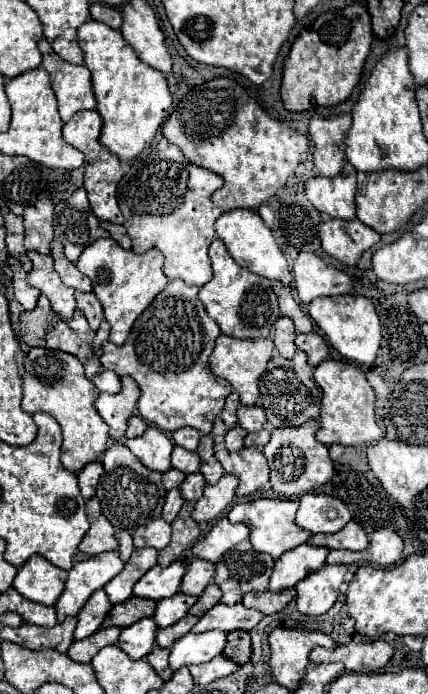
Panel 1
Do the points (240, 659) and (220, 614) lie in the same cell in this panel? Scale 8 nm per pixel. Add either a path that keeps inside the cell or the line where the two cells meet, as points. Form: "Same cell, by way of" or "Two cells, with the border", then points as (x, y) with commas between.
Two cells, with the border (227, 634), (229, 634), (231, 631), (238, 630), (250, 632)

